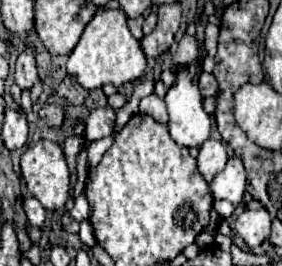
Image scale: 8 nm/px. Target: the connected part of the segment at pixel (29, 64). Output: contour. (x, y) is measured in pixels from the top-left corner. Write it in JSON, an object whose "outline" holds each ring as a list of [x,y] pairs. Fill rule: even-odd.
{"outline":[[[22,53],[16,61],[16,83],[22,91],[30,91],[36,81],[38,81],[38,73],[36,73],[34,55]]]}

